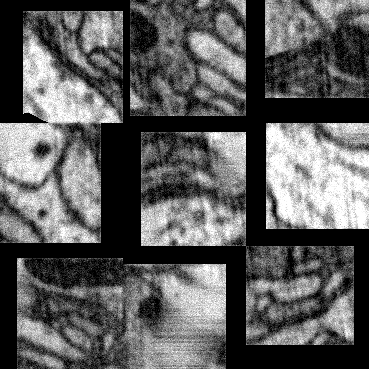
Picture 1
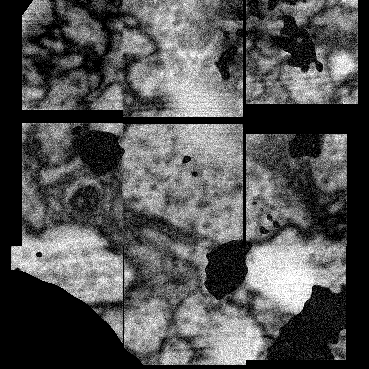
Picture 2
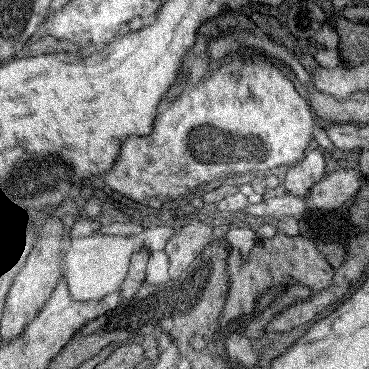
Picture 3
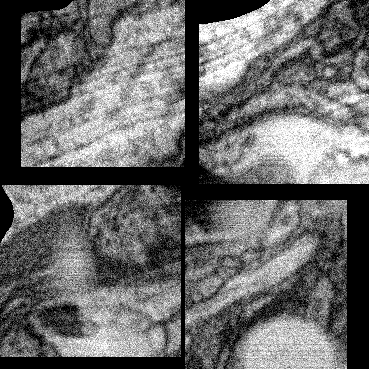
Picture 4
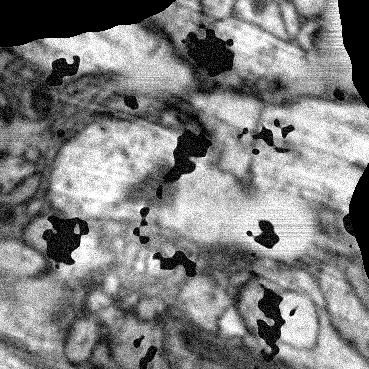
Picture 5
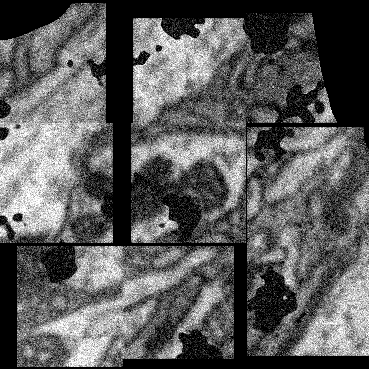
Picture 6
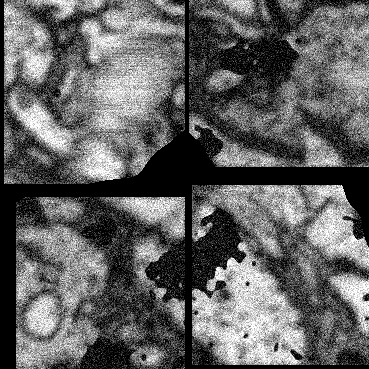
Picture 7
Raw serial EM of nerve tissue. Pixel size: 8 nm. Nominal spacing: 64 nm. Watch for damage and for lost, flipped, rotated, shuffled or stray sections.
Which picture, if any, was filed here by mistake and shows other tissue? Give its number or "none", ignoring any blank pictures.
none

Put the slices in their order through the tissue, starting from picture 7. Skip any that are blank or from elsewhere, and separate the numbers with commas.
7, 2, 5, 3, 1, 4, 6

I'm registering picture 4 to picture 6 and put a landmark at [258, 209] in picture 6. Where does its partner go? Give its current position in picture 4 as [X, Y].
[297, 221]

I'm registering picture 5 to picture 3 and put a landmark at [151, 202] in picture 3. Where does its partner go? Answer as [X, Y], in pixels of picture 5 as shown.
[226, 249]

